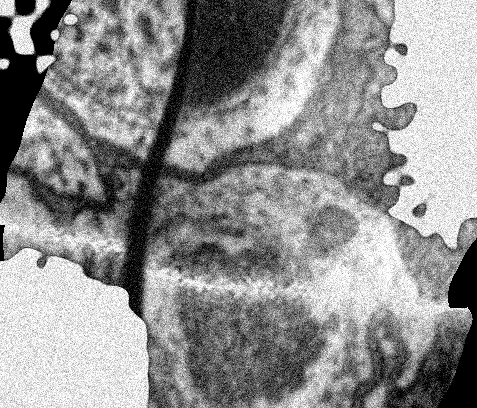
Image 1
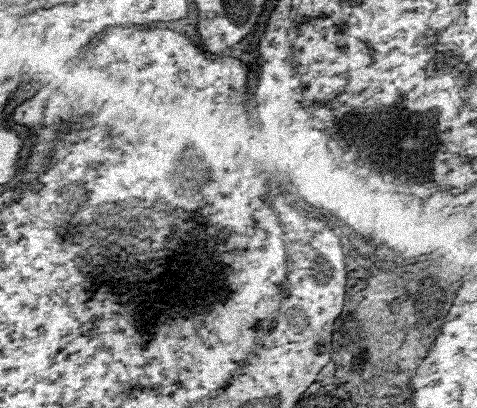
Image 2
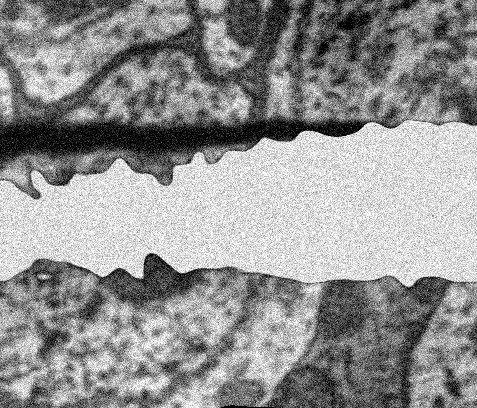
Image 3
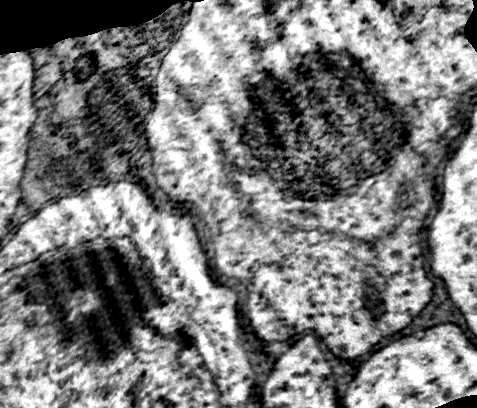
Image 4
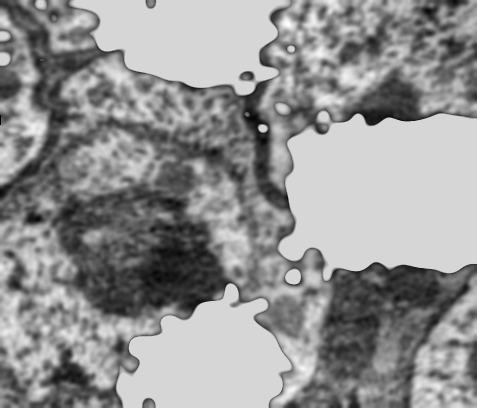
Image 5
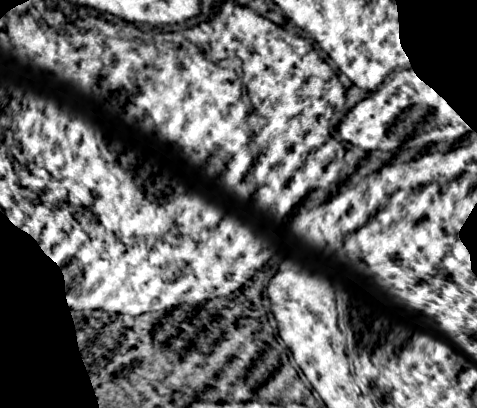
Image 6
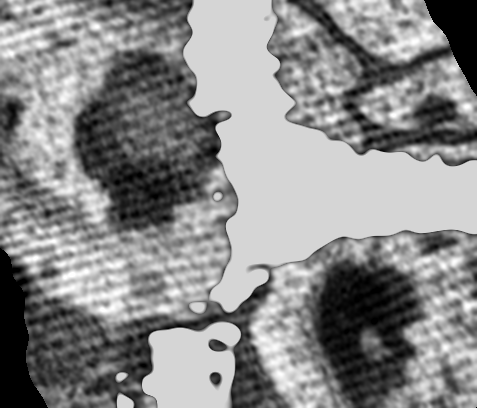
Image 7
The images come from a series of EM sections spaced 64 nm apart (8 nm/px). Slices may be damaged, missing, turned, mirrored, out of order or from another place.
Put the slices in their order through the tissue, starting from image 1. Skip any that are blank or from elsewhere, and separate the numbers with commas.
1, 4, 7, 5, 6, 3, 2

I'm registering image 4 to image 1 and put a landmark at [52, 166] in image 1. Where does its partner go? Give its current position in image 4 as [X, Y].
[321, 390]

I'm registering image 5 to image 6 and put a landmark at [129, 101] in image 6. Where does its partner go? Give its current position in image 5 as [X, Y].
[76, 203]

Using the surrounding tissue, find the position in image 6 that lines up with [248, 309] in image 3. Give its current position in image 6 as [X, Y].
[146, 249]

